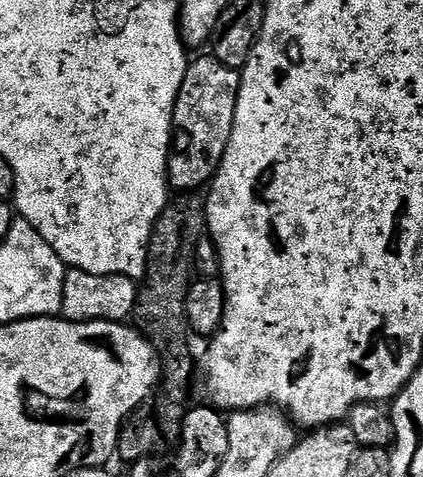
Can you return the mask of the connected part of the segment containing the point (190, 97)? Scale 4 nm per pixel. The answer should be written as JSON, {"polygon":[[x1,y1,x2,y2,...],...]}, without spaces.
{"polygon":[[194,57,189,63,173,113,173,144,169,151,169,184,177,192,208,187,221,166,235,124,241,71,227,68,218,58]]}

